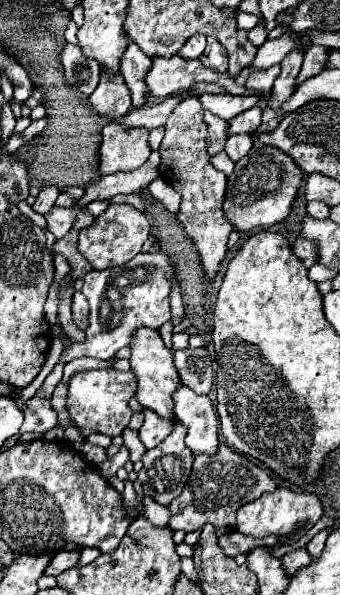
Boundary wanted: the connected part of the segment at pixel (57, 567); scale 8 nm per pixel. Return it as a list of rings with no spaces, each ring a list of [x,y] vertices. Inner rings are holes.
[[[62,550],[62,552],[58,552],[58,554],[50,560],[50,564],[48,564],[48,568],[44,570],[44,574],[46,574],[46,576],[58,576],[58,574],[62,574],[64,570],[74,568],[76,562],[78,562],[78,558],[80,558],[80,550],[74,550],[74,552]]]

